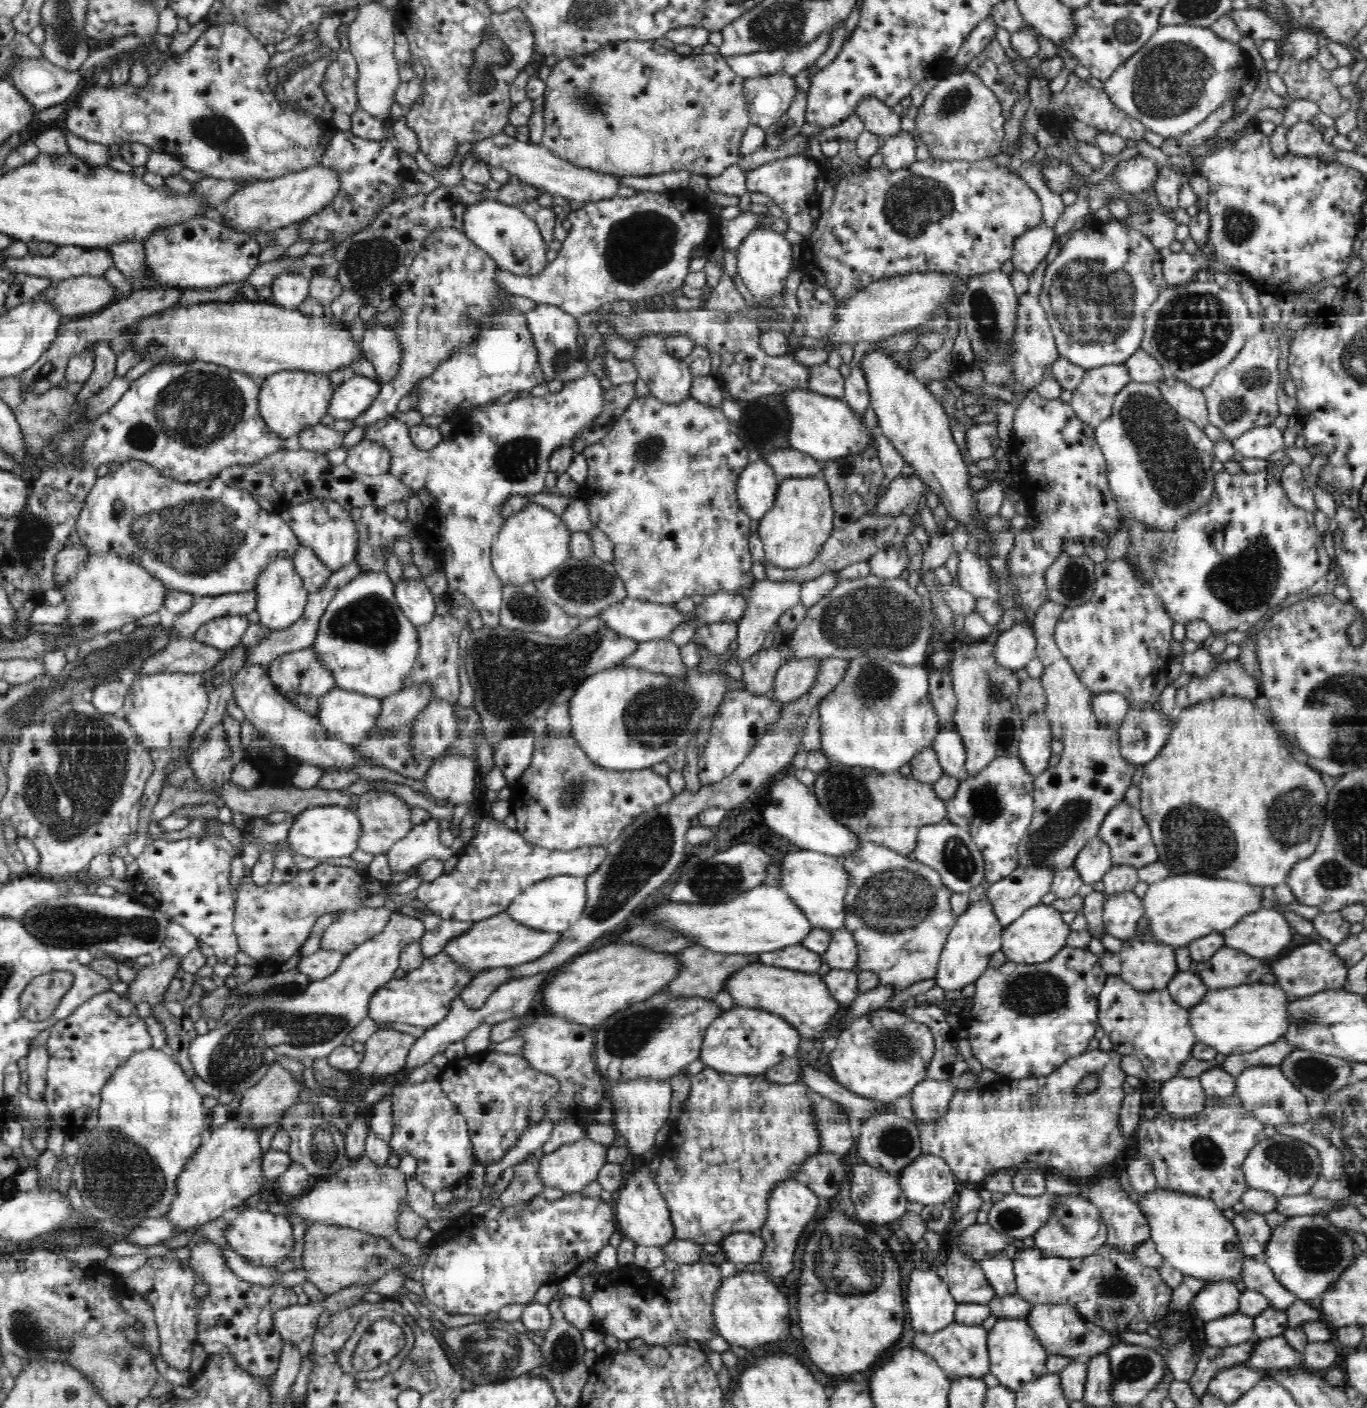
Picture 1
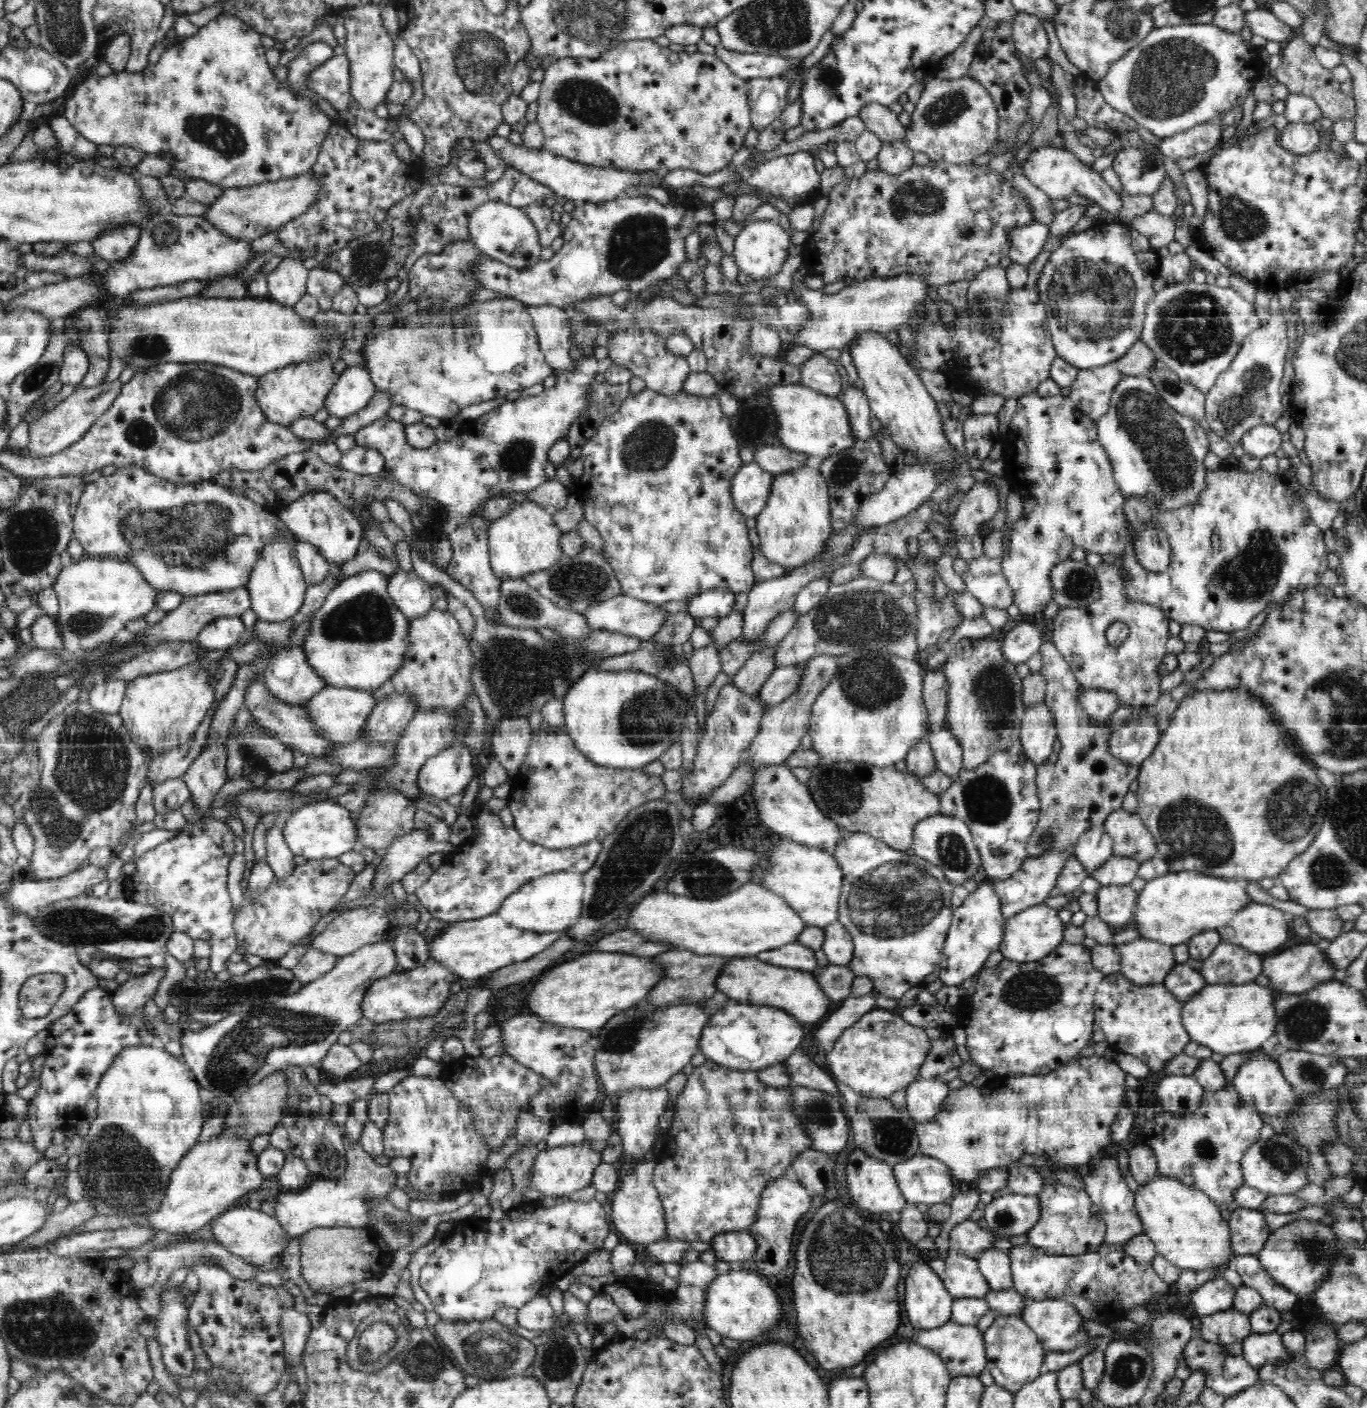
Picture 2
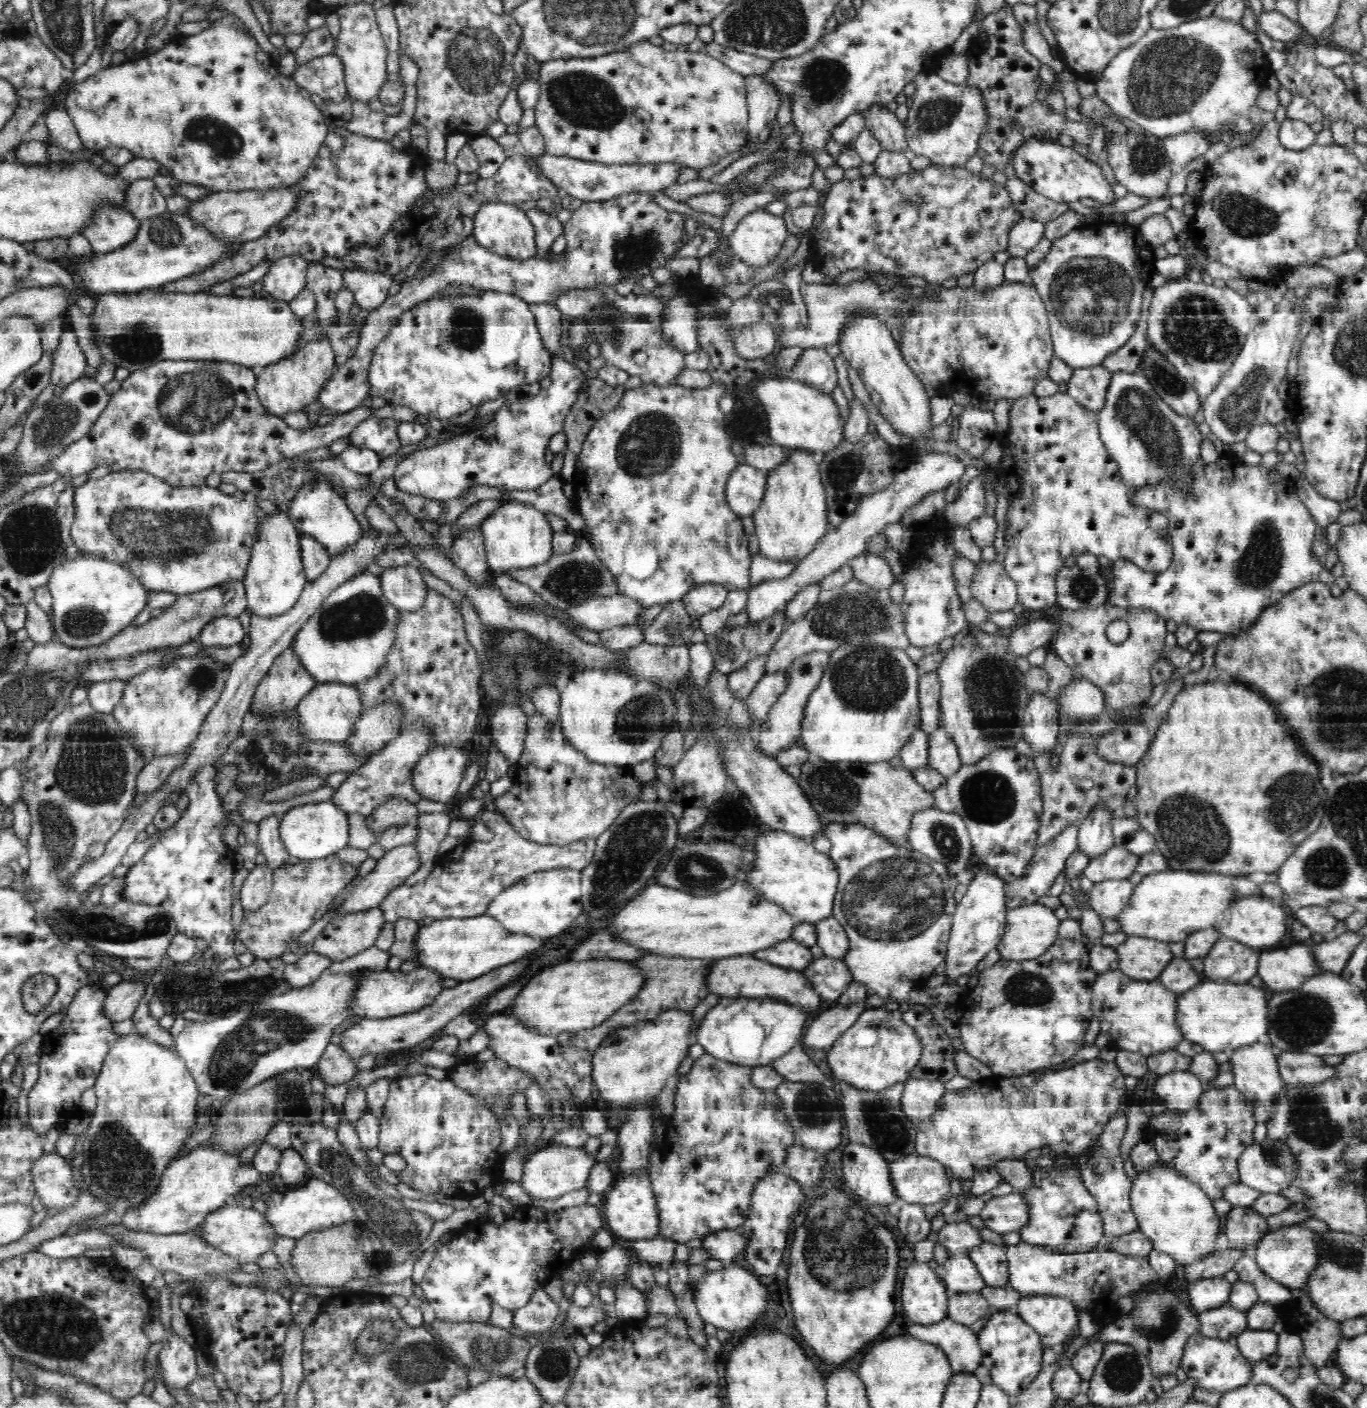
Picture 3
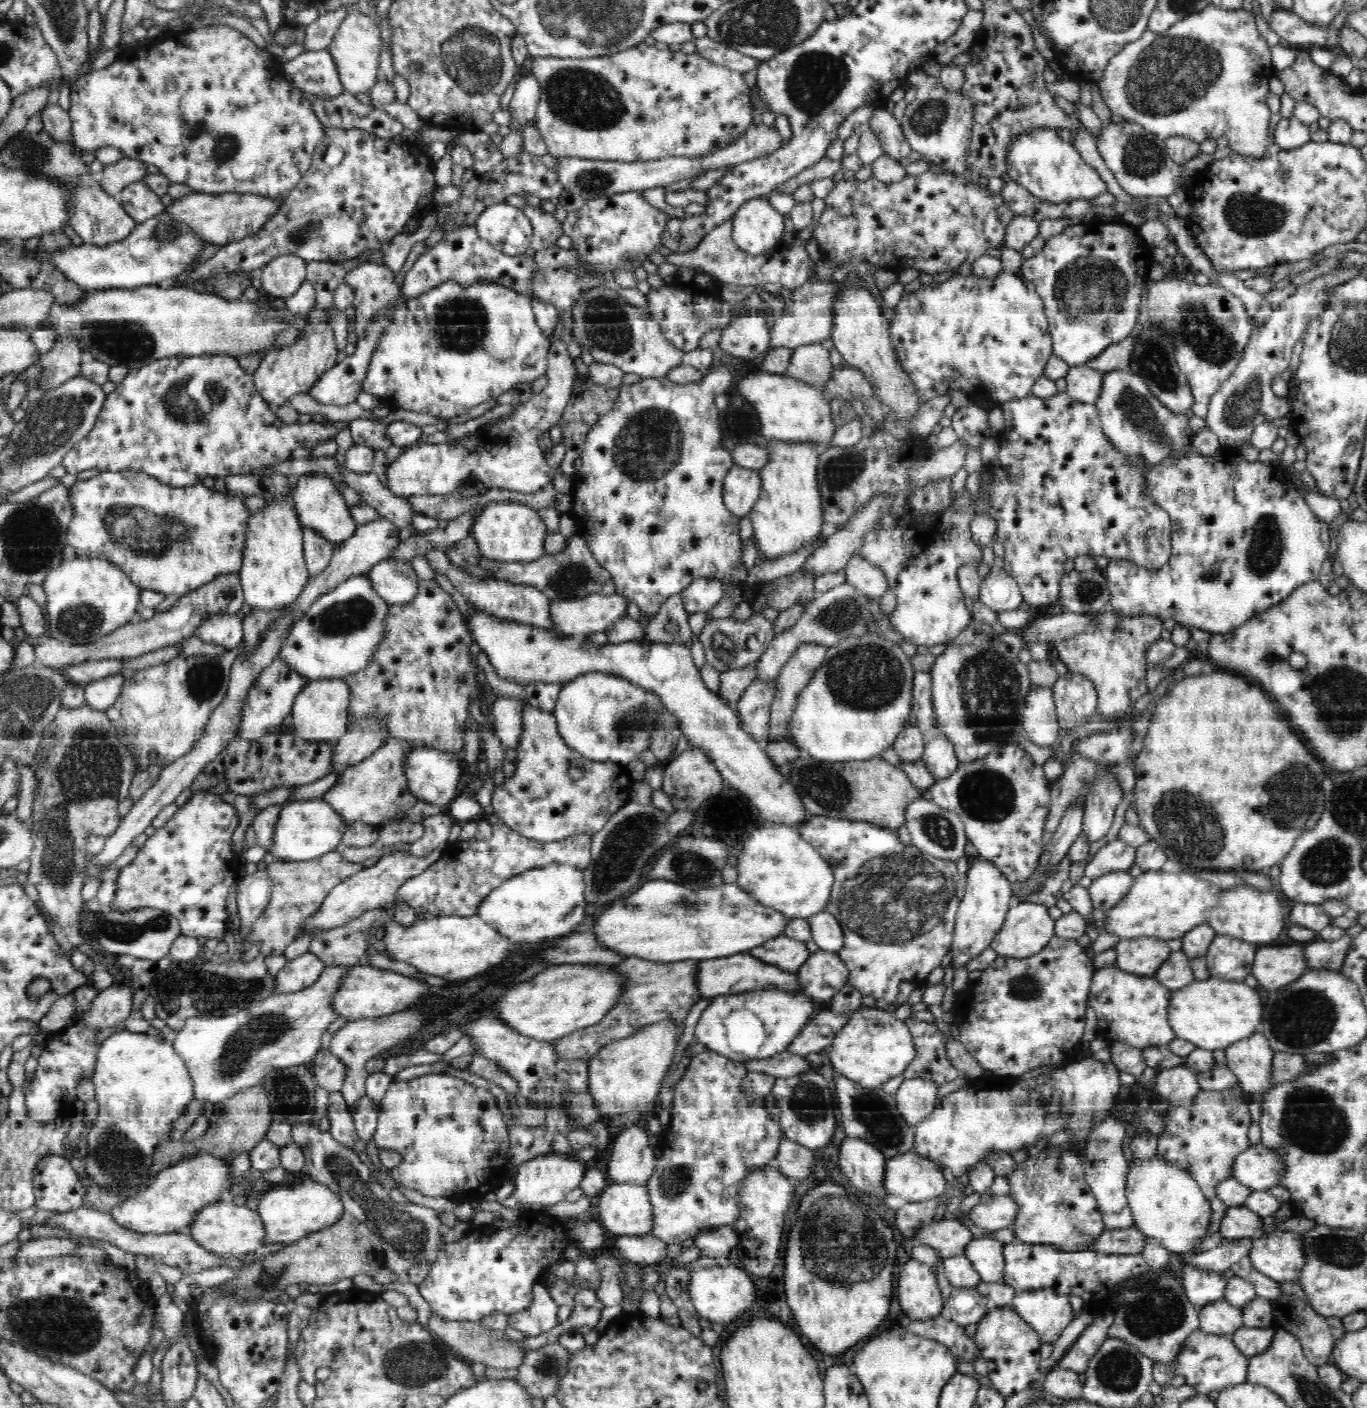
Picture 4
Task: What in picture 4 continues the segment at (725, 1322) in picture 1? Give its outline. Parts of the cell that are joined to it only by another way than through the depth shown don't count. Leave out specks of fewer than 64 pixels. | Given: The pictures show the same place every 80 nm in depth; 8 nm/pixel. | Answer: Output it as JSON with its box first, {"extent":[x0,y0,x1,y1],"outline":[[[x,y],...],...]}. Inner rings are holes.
{"extent":[688,1261,756,1322],"outline":[[[724,1261],[722,1265],[693,1270],[689,1275],[688,1294],[697,1316],[710,1318],[710,1322],[734,1322],[756,1300],[752,1278],[738,1265]]]}

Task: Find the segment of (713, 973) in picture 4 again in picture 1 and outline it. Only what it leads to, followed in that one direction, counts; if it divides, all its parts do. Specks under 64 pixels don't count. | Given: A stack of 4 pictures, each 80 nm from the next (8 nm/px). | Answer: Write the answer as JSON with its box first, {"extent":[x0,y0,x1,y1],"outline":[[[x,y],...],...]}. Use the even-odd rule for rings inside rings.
{"extent":[724,962,840,1038],"outline":[[[763,962],[750,964],[736,974],[725,985],[724,991],[731,994],[734,1004],[780,1015],[784,1022],[796,1028],[801,1038],[821,1037],[838,1020],[840,1002],[831,995],[823,977],[816,973],[805,973],[785,968],[766,966]]]}

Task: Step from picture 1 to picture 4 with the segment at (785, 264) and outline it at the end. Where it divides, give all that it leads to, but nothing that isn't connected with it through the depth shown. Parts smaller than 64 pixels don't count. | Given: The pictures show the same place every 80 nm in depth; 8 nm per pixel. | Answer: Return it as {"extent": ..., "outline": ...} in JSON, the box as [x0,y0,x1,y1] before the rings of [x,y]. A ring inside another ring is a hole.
{"extent":[732,197,784,256],"outline":[[[754,197],[746,200],[732,216],[732,239],[736,247],[742,252],[748,252],[750,256],[764,256],[778,247],[778,240],[784,236],[784,214],[776,211],[766,197]]]}

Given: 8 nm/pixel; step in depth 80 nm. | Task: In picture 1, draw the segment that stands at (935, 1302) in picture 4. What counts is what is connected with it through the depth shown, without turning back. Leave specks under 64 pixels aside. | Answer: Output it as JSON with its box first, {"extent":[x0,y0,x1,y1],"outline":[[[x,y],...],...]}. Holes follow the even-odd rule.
{"extent":[906,1267,957,1335],"outline":[[[933,1267],[914,1269],[908,1281],[906,1308],[918,1333],[935,1335],[955,1323],[957,1300]]]}

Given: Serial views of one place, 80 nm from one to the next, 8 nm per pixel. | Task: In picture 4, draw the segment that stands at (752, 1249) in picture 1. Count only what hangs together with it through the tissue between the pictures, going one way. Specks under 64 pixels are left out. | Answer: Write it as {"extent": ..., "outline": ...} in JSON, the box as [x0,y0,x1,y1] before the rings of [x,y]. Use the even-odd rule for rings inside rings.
{"extent":[693,1227,738,1261],"outline":[[[732,1227],[700,1231],[694,1236],[693,1241],[693,1246],[700,1250],[701,1257],[706,1256],[722,1261],[727,1261],[730,1252],[738,1244],[735,1230]]]}

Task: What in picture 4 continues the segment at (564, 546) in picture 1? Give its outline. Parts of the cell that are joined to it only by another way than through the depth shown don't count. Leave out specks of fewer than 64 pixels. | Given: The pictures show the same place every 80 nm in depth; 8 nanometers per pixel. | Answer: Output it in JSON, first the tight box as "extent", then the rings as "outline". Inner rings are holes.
{"extent":[469,502,548,563],"outline":[[[496,502],[486,505],[476,516],[469,534],[475,537],[480,552],[492,562],[531,563],[545,554],[548,530],[536,509],[514,502]]]}

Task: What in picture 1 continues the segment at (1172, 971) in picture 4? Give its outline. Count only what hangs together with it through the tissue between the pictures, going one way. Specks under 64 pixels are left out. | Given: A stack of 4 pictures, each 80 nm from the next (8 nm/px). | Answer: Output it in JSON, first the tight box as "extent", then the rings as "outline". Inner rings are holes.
{"extent":[1167,970,1209,1010],"outline":[[[1179,970],[1167,990],[1176,1004],[1188,1010],[1196,1008],[1209,991],[1200,975],[1182,970]]]}

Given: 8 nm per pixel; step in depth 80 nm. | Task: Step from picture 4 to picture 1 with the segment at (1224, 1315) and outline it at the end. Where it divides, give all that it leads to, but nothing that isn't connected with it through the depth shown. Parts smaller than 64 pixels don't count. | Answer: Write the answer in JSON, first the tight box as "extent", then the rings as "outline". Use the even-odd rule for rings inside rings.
{"extent":[1204,1312,1254,1347],"outline":[[[1240,1312],[1216,1318],[1204,1326],[1210,1346],[1225,1347],[1246,1342],[1254,1336],[1254,1318]]]}

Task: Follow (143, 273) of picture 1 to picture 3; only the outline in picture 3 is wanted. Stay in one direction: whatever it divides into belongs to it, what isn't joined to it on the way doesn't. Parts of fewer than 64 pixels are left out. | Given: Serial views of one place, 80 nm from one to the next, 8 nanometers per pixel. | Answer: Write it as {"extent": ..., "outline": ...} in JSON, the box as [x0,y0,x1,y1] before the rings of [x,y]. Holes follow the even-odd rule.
{"extent":[82,206,139,255],"outline":[[[102,206],[102,210],[96,212],[95,222],[82,234],[87,236],[97,255],[110,255],[135,241],[139,224],[126,209]]]}

